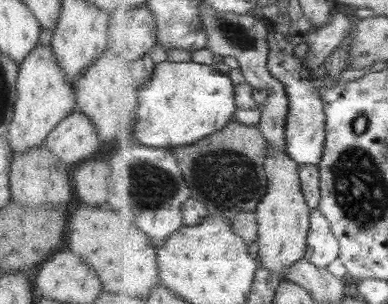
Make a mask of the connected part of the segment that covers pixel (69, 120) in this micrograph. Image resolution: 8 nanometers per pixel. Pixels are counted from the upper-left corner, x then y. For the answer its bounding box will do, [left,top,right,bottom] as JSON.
[44,111,103,169]

